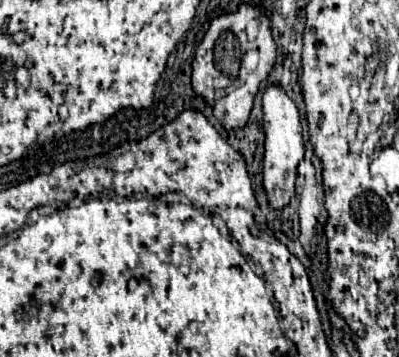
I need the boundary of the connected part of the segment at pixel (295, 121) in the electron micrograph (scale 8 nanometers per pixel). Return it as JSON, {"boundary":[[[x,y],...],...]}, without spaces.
{"boundary":[[[267,86],[263,94],[263,128],[265,128],[265,158],[263,158],[263,186],[273,208],[283,208],[295,195],[297,164],[303,160],[303,136],[297,104],[281,86]]]}

